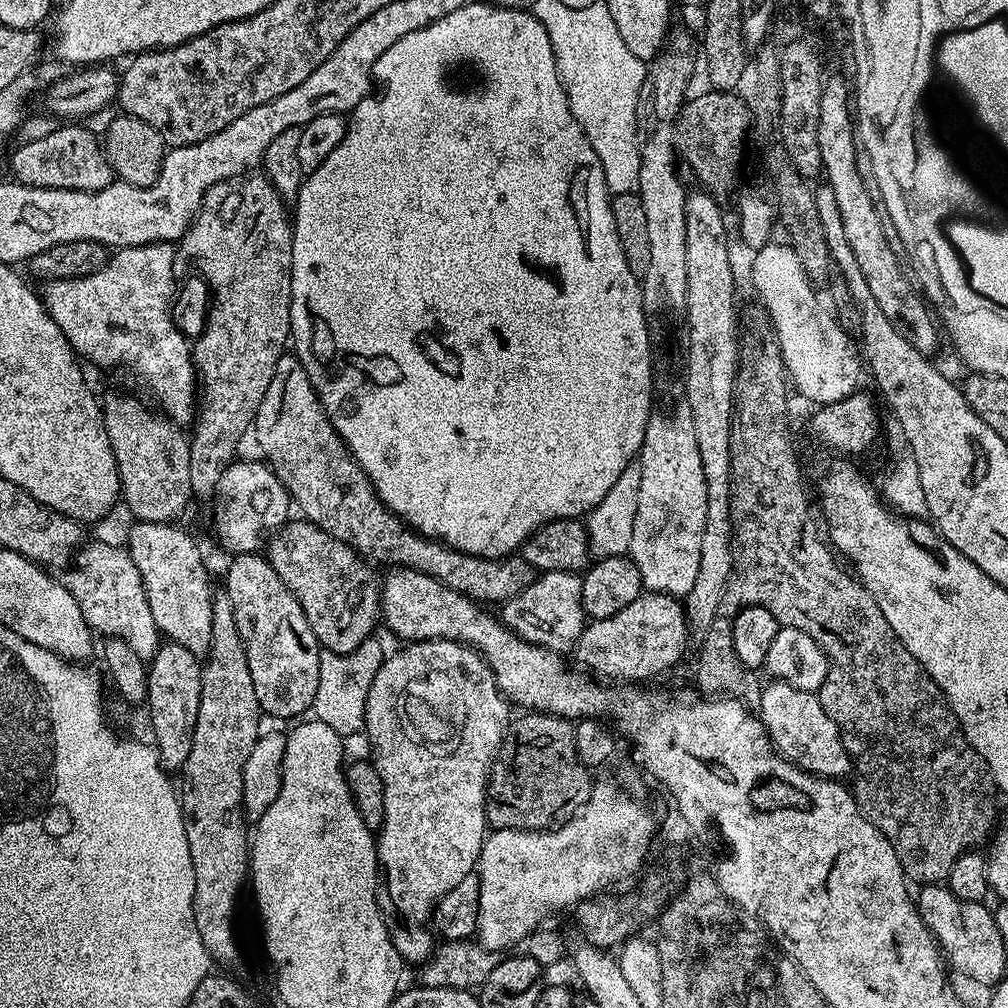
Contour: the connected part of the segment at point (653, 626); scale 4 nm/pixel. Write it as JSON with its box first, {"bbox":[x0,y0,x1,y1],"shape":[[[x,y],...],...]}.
{"bbox":[574,592,690,682],"shape":[[[644,592],[610,618],[591,621],[576,643],[574,657],[576,656],[583,669],[597,677],[602,676],[601,679],[610,678],[612,680],[609,681],[612,682],[646,682],[649,681],[646,679],[664,673],[679,662],[686,648],[688,636],[690,637],[690,629],[686,623],[686,610],[681,601],[673,596]]]}

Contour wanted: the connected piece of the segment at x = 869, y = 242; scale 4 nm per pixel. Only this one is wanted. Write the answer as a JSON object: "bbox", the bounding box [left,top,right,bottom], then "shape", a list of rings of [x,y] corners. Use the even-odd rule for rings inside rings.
{"bbox":[818,75,937,354],"shape":[[[829,75],[825,79],[822,102],[818,106],[818,150],[822,150],[823,175],[828,175],[826,186],[834,190],[838,211],[842,214],[842,226],[846,226],[846,239],[850,242],[850,250],[854,250],[854,258],[858,258],[858,266],[862,266],[862,275],[870,286],[870,294],[874,294],[878,306],[882,306],[882,314],[886,314],[892,325],[907,335],[908,341],[919,352],[932,354],[936,348],[937,321],[925,297],[918,291],[913,277],[904,273],[904,268],[888,241],[888,232],[884,229],[885,217],[878,207],[877,197],[869,185],[869,189],[864,185],[864,176],[856,169],[858,141],[854,112],[850,107],[850,88],[849,85],[848,88],[844,85],[845,77],[837,75]]]}

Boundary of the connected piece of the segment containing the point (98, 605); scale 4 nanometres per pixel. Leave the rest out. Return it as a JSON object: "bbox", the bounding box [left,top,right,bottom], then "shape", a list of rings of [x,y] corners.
{"bbox":[62,542,162,661],"shape":[[[106,542],[85,543],[76,553],[62,583],[74,594],[82,618],[86,618],[93,633],[104,638],[122,639],[145,661],[151,661],[160,649],[162,633],[150,614],[150,602],[146,602],[142,574],[134,566],[127,549]]]}

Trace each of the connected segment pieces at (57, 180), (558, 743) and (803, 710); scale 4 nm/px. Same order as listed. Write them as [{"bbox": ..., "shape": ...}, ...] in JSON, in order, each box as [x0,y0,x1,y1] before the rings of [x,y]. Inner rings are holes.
[{"bbox":[12,122,114,192],"shape":[[[68,122],[54,130],[54,134],[36,142],[17,147],[12,156],[12,172],[17,181],[31,188],[65,188],[97,192],[114,183],[114,173],[106,158],[98,136],[85,126]]]},{"bbox":[484,712,594,832],"shape":[[[542,712],[520,714],[508,725],[508,733],[496,754],[492,771],[488,773],[488,794],[484,815],[493,829],[522,830],[523,832],[550,832],[561,828],[588,804],[594,783],[593,773],[585,766],[576,749],[576,729],[573,721],[563,716],[549,716]]]},{"bbox":[758,679,853,778],"shape":[[[773,679],[770,683],[760,696],[758,715],[780,757],[811,776],[844,778],[847,772],[849,775],[853,771],[852,759],[848,757],[834,718],[826,714],[819,695],[798,690],[785,680]]]}]

